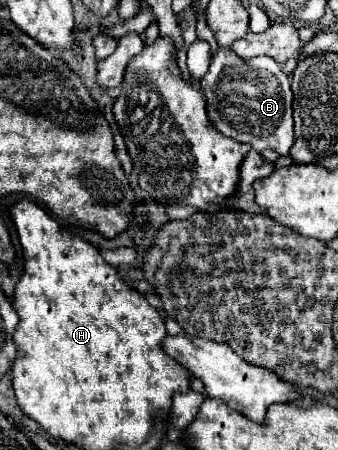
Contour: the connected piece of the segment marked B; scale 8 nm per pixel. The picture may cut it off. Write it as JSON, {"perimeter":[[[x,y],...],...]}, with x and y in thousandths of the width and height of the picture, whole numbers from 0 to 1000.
{"perimeter":[[[651,104],[621,144],[621,216],[609,216],[609,247],[621,278],[645,296],[740,322],[763,340],[799,327],[822,344],[852,344],[870,322],[858,176],[817,136],[805,167],[746,144],[746,136],[704,131],[680,109]]]}

